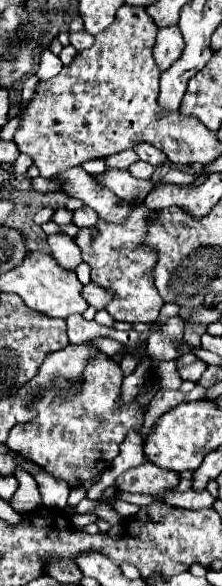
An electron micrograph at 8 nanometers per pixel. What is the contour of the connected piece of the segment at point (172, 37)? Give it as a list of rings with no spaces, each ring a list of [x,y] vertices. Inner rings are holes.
[[[165,27],[159,29],[157,33],[157,43],[153,49],[153,57],[157,61],[157,67],[161,71],[165,71],[167,67],[171,67],[175,63],[175,59],[179,59],[179,55],[183,53],[183,37],[179,27]]]

